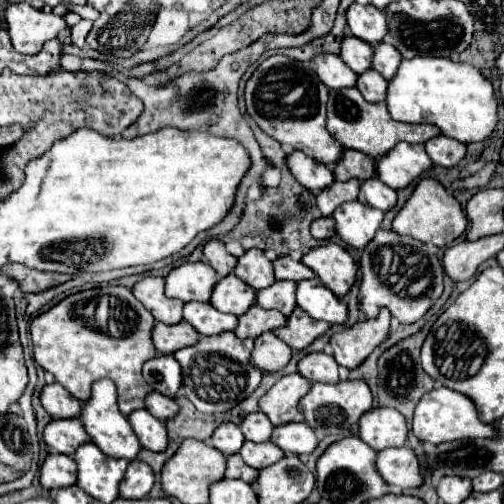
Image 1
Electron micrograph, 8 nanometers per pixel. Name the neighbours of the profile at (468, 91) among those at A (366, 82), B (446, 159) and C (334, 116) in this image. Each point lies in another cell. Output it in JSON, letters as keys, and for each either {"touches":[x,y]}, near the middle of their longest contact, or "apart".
{"A":{"touches":[386,91]},"B":{"touches":[454,138]},"C":{"touches":[410,123]}}

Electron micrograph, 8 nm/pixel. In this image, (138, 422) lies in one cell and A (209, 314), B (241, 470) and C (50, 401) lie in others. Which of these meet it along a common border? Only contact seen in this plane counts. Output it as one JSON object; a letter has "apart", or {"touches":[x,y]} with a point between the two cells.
{"A":"apart","B":"apart","C":"apart"}

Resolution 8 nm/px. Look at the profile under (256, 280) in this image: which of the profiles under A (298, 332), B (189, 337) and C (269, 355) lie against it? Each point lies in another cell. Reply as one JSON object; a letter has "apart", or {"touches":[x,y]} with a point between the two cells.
{"A":"apart","B":"apart","C":"apart"}

